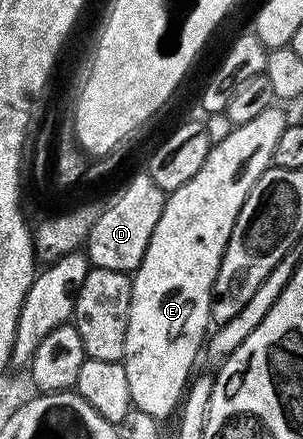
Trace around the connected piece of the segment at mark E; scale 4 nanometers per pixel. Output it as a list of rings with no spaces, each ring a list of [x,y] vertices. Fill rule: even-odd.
[[[282,108],[261,111],[260,117],[248,125],[238,126],[237,131],[225,135],[221,143],[212,145],[205,163],[201,163],[201,171],[197,171],[189,183],[167,194],[161,219],[157,219],[157,227],[153,227],[153,239],[149,239],[149,247],[145,247],[145,259],[141,259],[131,279],[133,299],[129,303],[129,327],[125,331],[125,355],[122,359],[125,375],[129,379],[131,404],[149,416],[163,419],[180,408],[185,390],[192,380],[191,368],[201,357],[209,333],[207,325],[212,324],[211,289],[215,286],[215,276],[229,243],[229,235],[249,191],[253,191],[263,172],[272,168],[273,147],[277,147],[277,139],[281,139],[281,131],[285,131],[286,126]]]

